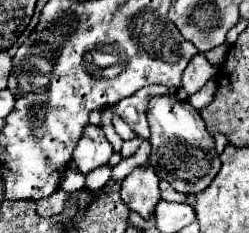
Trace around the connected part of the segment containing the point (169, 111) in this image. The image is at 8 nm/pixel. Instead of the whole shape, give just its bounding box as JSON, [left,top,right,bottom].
[147,96,221,196]

